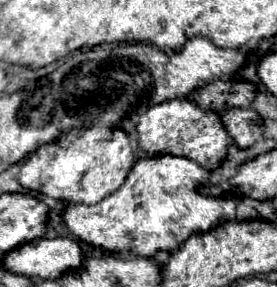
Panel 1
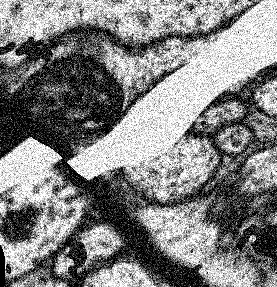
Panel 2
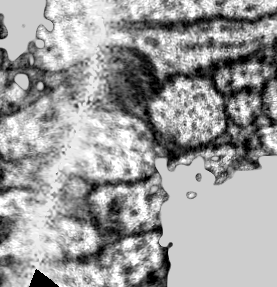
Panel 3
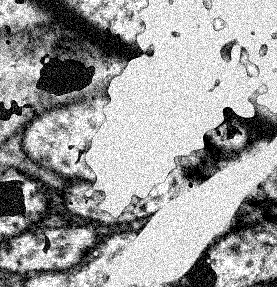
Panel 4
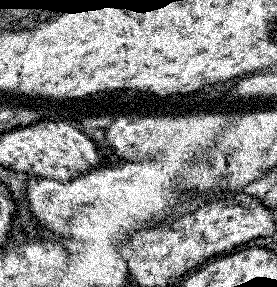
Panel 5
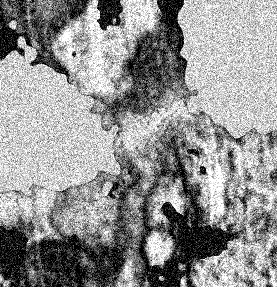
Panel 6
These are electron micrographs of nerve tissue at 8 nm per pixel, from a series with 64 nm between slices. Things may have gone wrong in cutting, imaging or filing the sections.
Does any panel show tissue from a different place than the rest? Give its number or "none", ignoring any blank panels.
6

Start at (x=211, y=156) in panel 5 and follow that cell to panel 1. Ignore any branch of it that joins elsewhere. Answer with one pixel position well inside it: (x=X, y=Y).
(x=271, y=175)

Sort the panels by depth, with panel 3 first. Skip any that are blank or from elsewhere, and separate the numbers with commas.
3, 2, 1, 4, 5

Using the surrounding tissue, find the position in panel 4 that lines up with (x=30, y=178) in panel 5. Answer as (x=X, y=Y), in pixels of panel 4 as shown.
(x=52, y=180)

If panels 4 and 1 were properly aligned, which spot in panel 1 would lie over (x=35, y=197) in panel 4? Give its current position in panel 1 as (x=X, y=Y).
(x=27, y=216)

